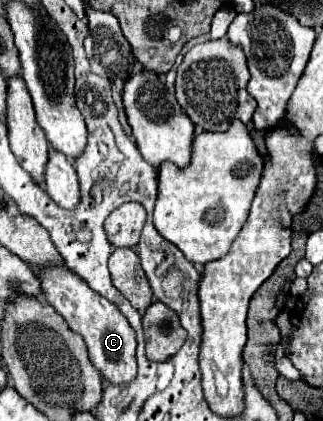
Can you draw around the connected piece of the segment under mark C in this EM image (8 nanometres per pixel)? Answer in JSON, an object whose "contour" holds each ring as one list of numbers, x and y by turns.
{"contour":[[66,266,56,268,32,268,38,272,38,278,44,288,44,298,48,304,54,306,54,310,68,322,68,326,80,334,88,346,90,362,98,368,104,380,110,384,130,384,136,374,136,334,130,322,120,314,120,310,102,298,98,292,88,288,82,278,78,278,74,272,70,272]]}

